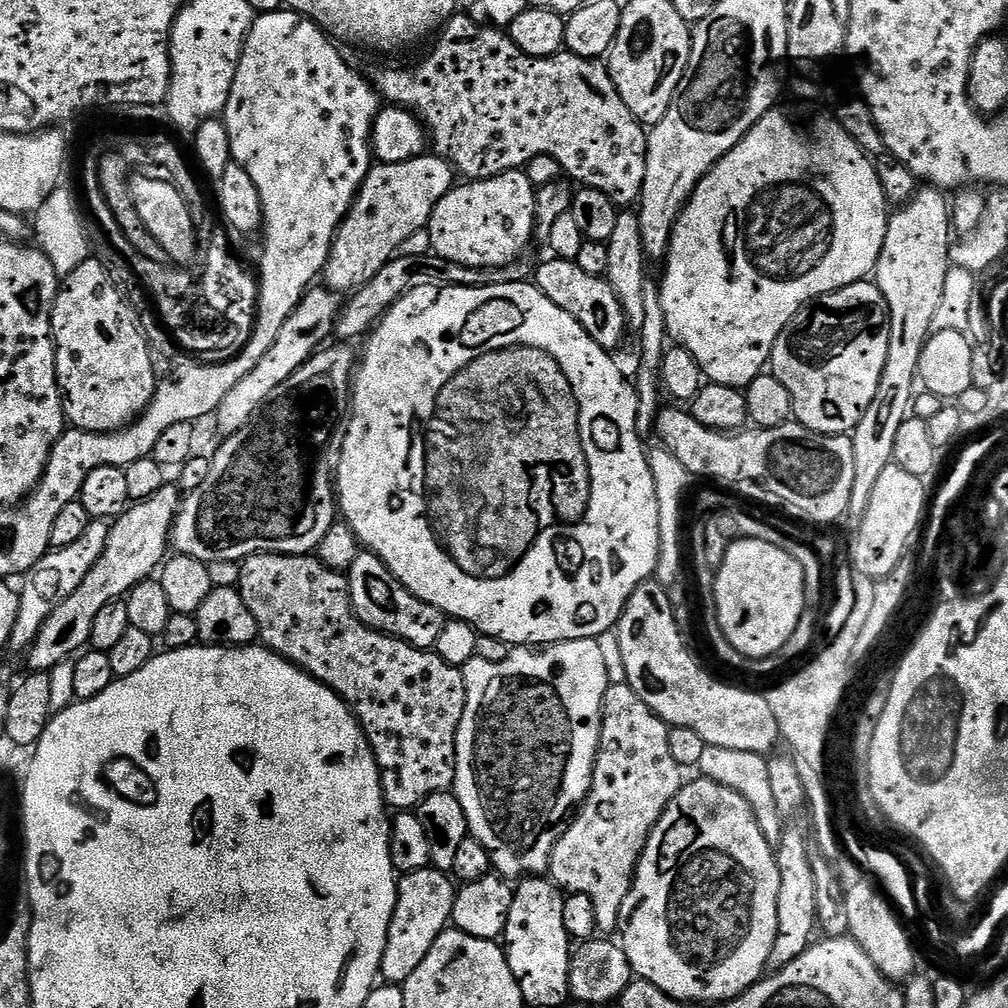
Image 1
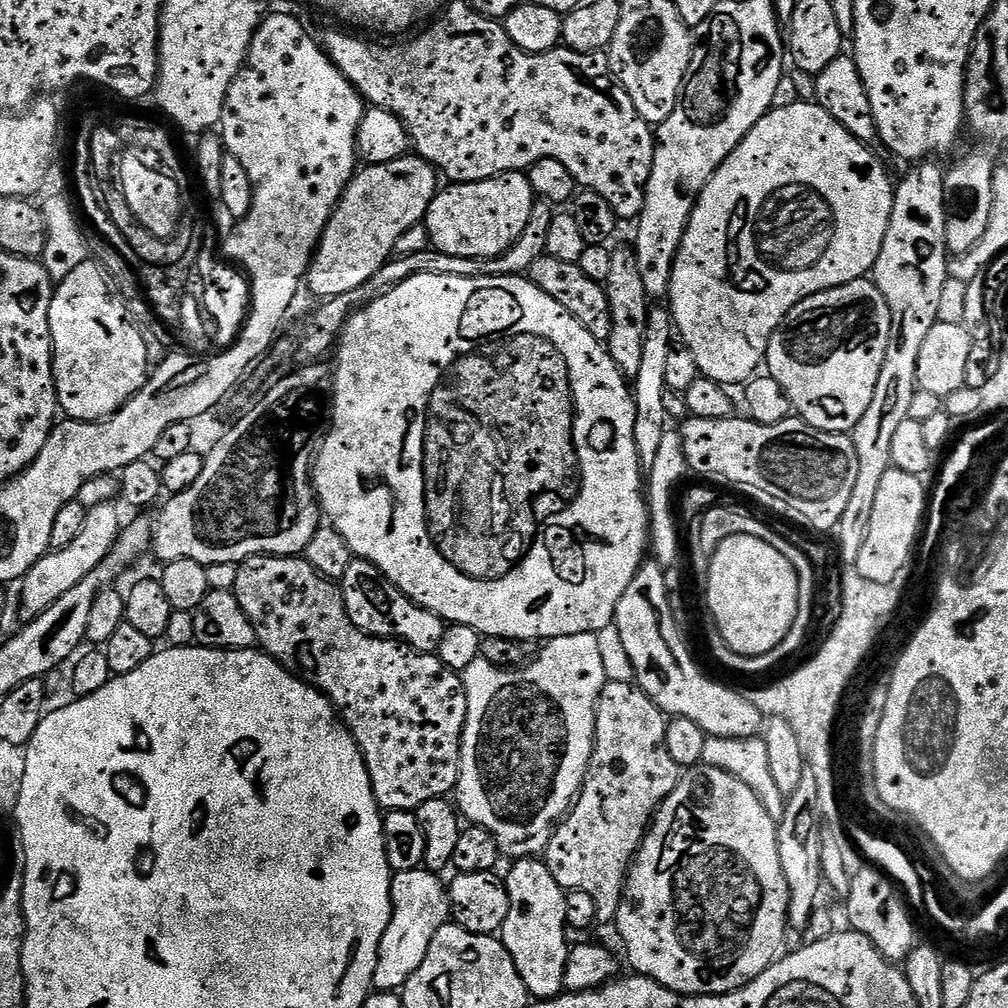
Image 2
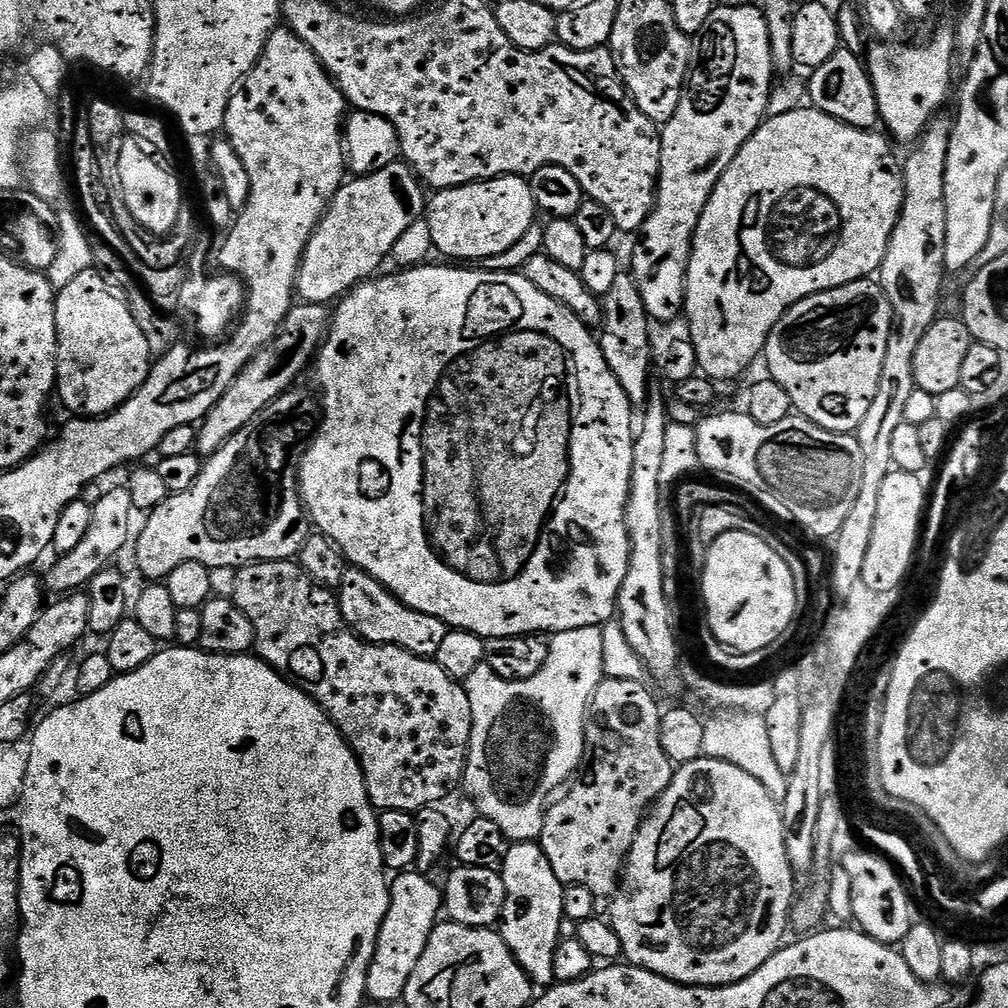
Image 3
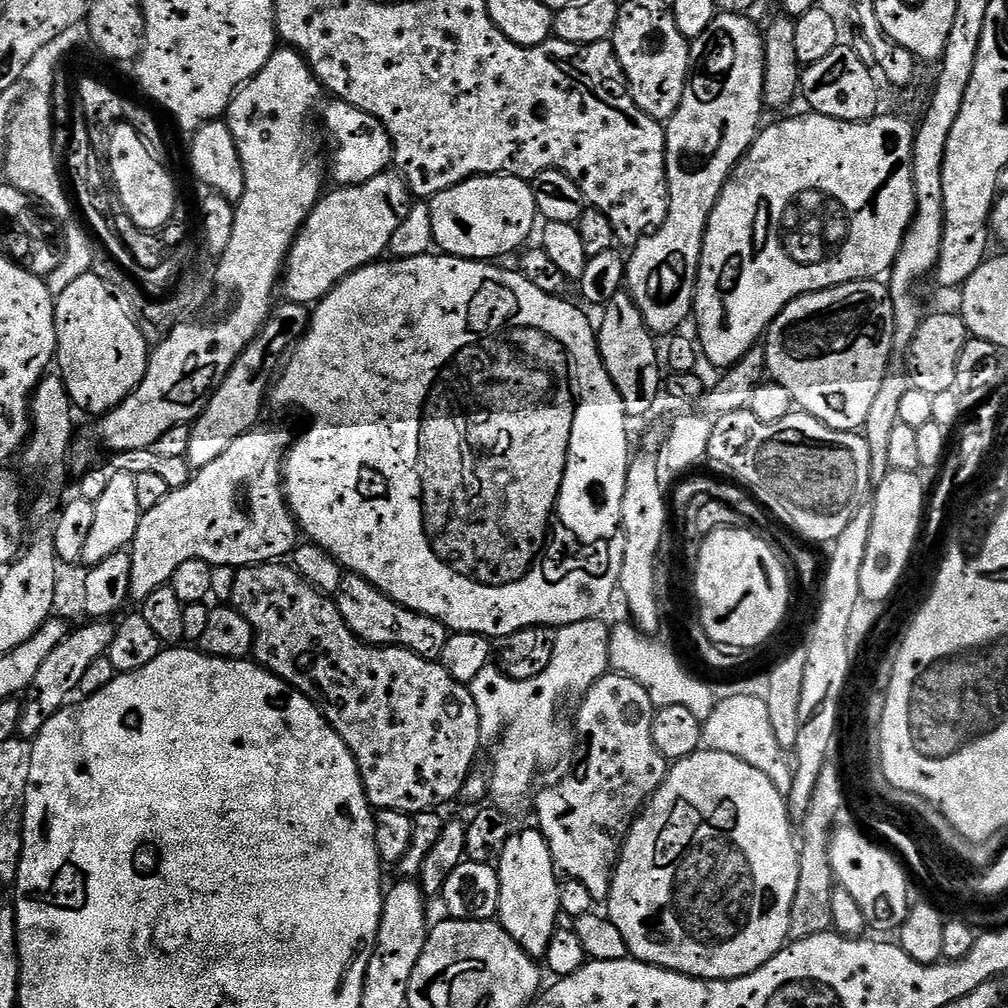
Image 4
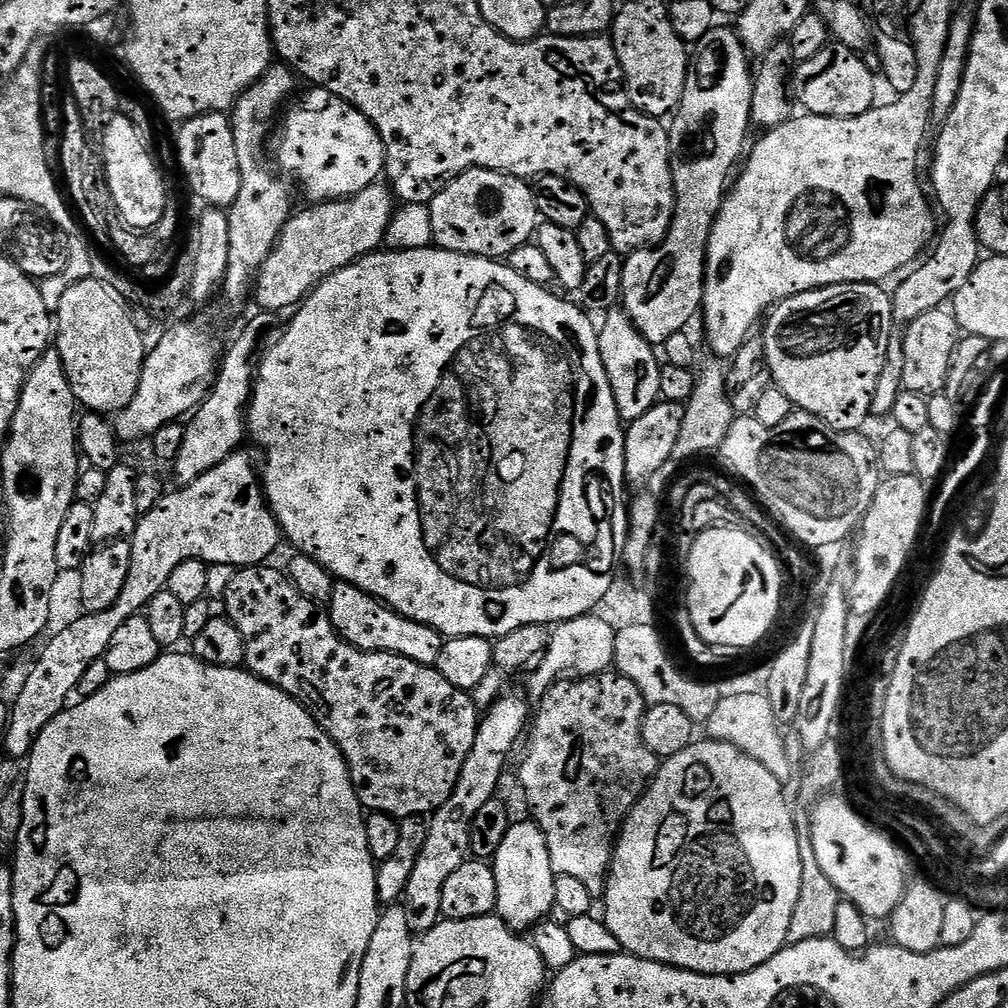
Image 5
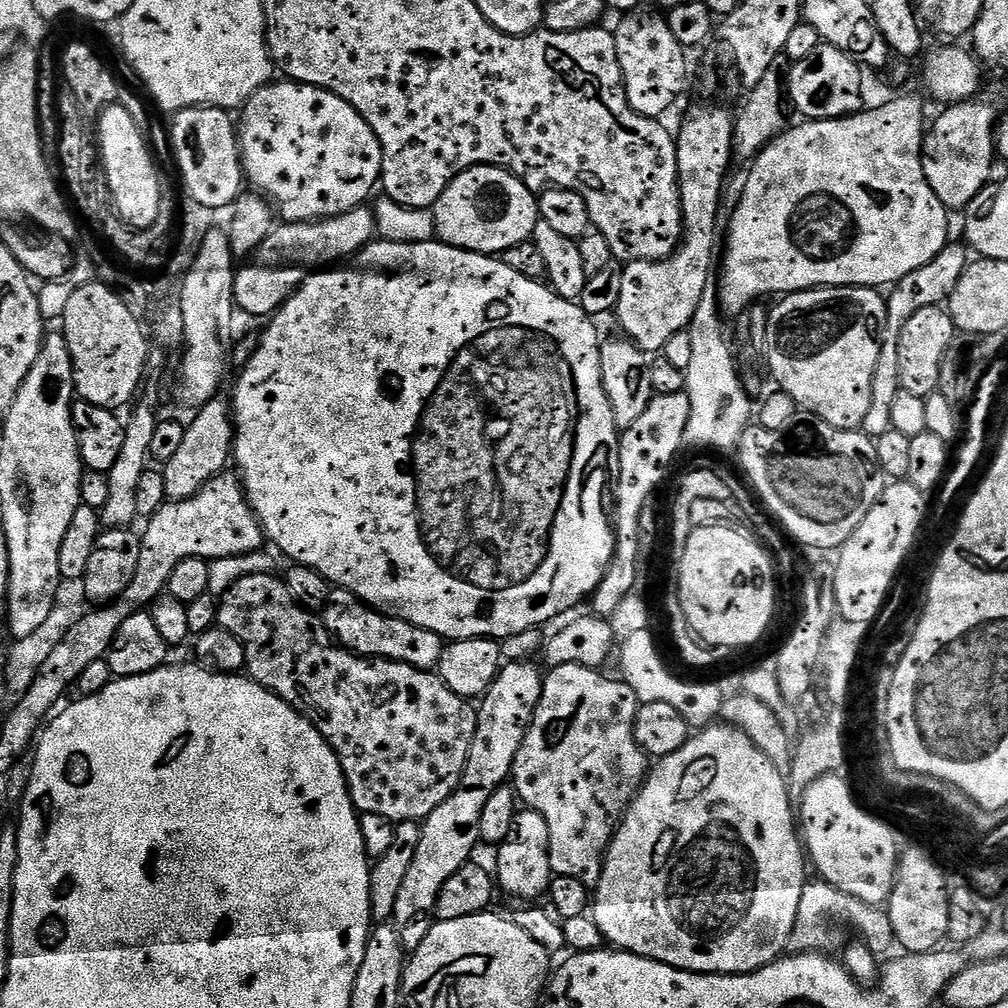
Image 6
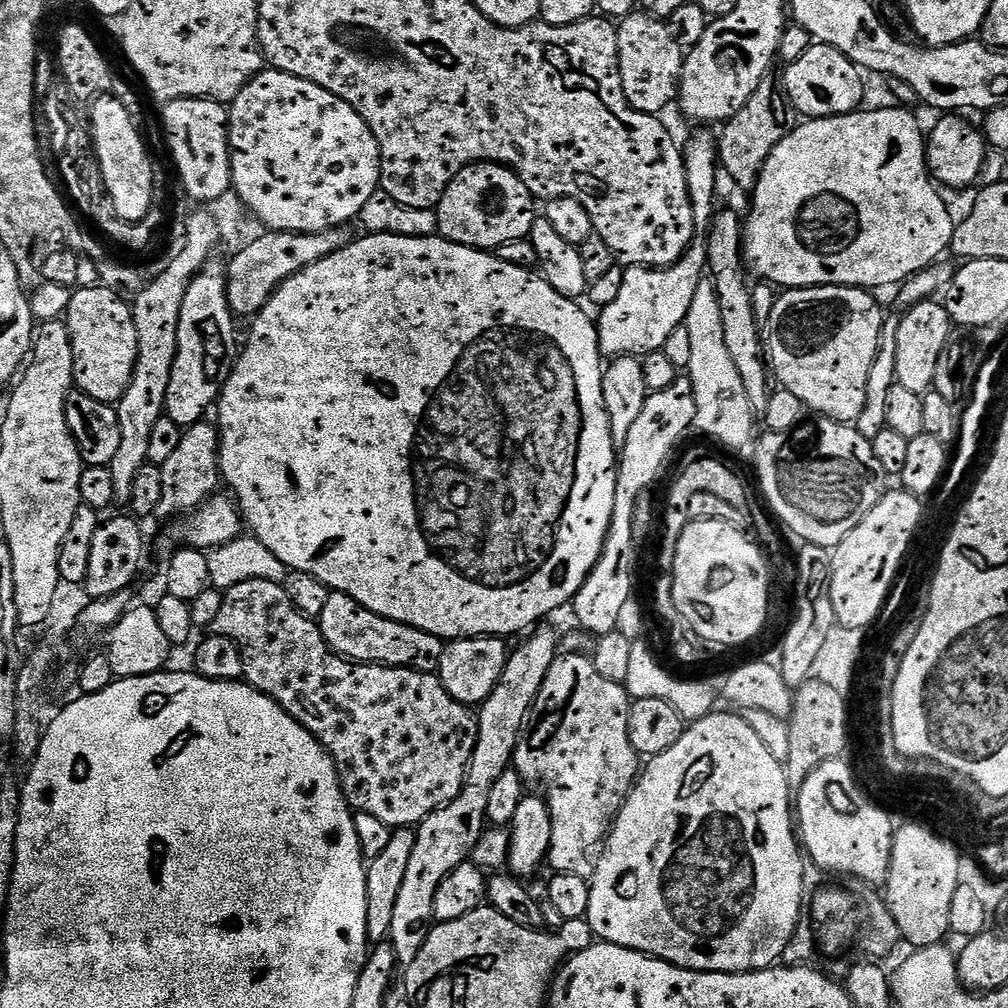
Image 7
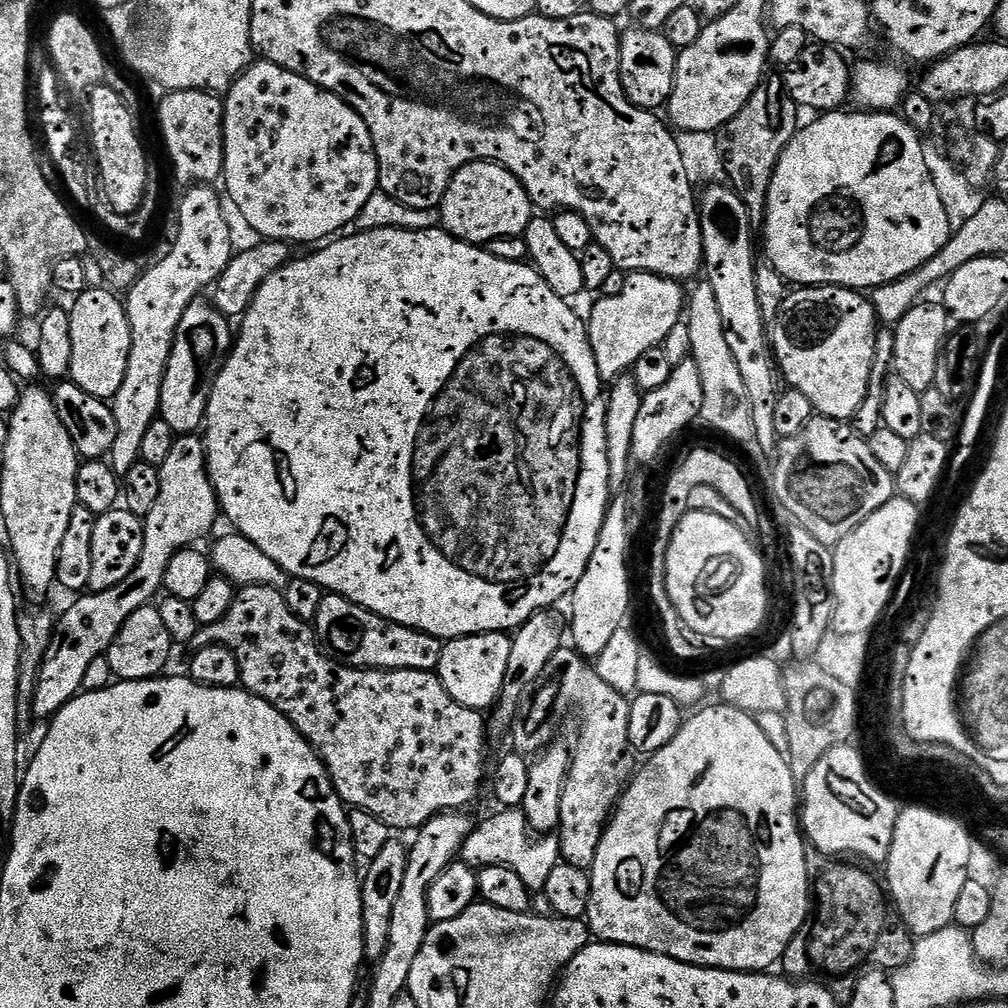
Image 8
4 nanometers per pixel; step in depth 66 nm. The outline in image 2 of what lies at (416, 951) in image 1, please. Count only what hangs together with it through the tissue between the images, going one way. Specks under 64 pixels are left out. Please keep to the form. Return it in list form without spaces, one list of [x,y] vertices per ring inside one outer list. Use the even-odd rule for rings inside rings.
[[[425,867],[393,875],[392,917],[386,926],[386,934],[382,934],[378,950],[378,962],[372,979],[375,991],[395,992],[403,989],[410,974],[422,966],[434,934],[438,934],[443,924],[449,923],[452,904],[448,901],[445,881],[440,879],[437,873],[429,872]]]

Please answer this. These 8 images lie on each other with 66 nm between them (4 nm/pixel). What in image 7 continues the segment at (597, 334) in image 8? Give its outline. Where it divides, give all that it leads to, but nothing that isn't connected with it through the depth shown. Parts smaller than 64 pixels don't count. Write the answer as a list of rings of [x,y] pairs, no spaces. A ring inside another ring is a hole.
[[[704,130],[700,140],[692,140],[683,145],[684,169],[686,170],[686,186],[690,190],[690,202],[694,210],[694,222],[696,223],[697,238],[692,241],[685,256],[668,268],[624,268],[622,288],[614,302],[610,302],[602,308],[600,320],[598,316],[598,331],[600,334],[600,350],[605,357],[619,358],[621,356],[634,356],[643,358],[652,352],[663,349],[666,338],[674,334],[683,325],[690,310],[690,302],[694,299],[695,291],[698,290],[699,282],[706,276],[708,267],[708,231],[712,228],[712,218],[718,211],[716,205],[716,172],[718,173],[718,144],[711,136],[711,131]]]

